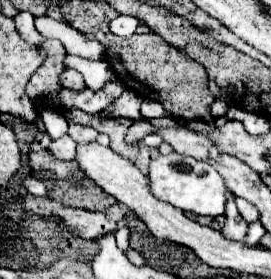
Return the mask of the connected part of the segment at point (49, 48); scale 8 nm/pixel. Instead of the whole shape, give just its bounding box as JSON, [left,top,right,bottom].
[26,39,66,99]

